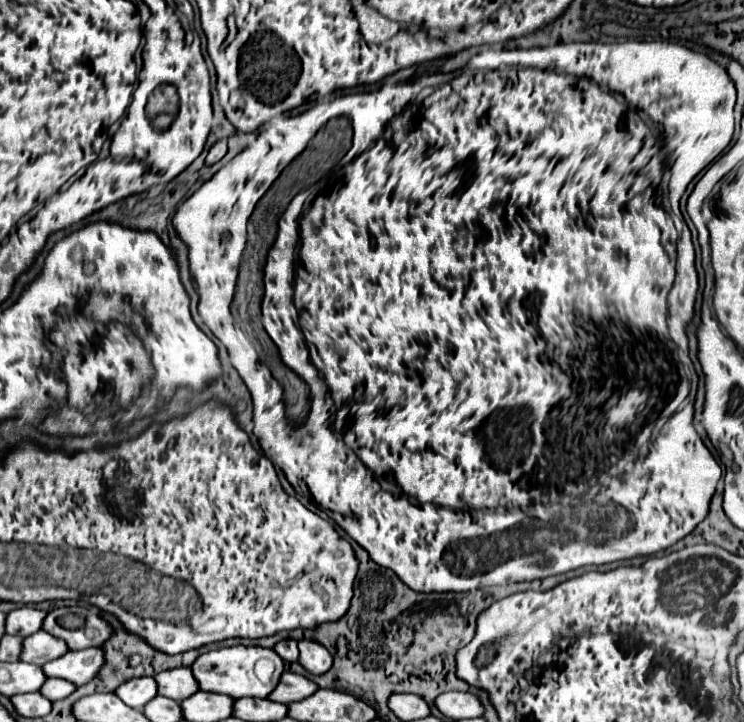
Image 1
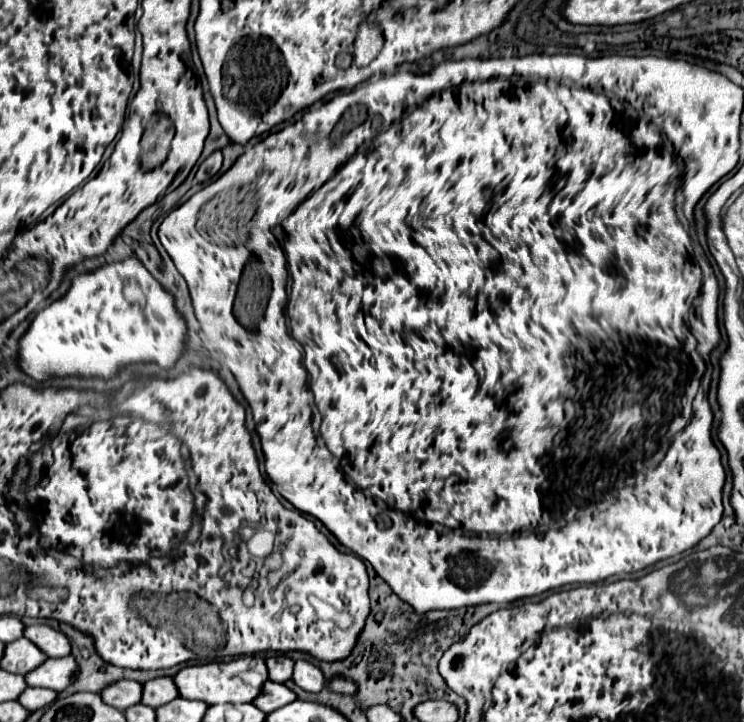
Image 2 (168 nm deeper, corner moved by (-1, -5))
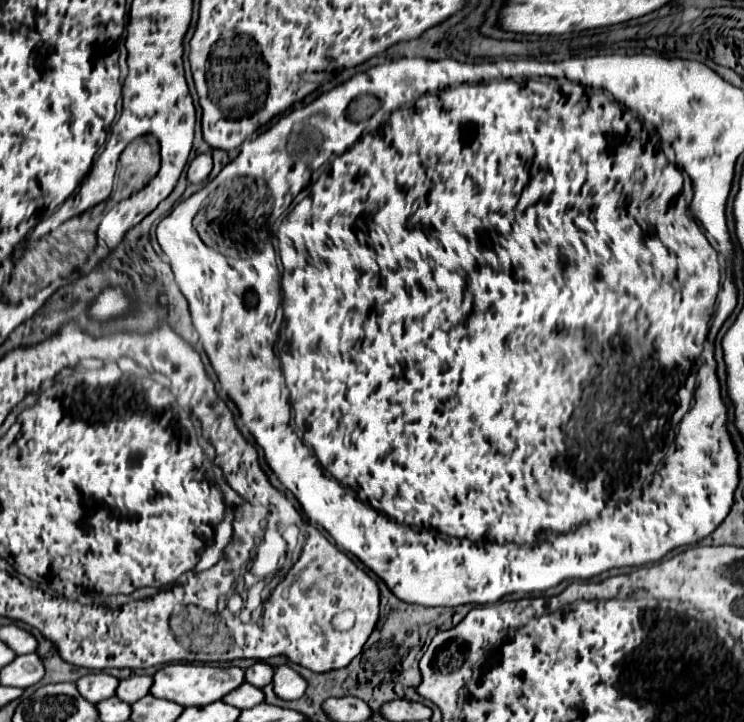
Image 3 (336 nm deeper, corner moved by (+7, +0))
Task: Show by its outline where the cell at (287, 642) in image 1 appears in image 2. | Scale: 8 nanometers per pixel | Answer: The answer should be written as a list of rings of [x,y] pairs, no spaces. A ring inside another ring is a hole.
[[[275,655],[275,657],[267,657],[267,673],[269,673],[269,681],[275,683],[285,683],[287,679],[291,679],[293,675],[293,659],[289,659],[287,655]]]

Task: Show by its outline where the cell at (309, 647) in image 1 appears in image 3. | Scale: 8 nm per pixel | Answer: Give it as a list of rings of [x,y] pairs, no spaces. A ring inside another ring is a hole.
[[[287,664],[275,670],[273,684],[275,684],[275,694],[281,696],[283,700],[297,700],[307,690],[307,680]]]

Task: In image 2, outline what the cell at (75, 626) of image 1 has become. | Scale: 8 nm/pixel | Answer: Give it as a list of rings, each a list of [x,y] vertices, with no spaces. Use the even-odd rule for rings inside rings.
[[[49,625],[25,627],[23,637],[27,637],[31,643],[35,643],[49,657],[65,657],[65,655],[69,655],[69,639],[61,631],[51,629]]]

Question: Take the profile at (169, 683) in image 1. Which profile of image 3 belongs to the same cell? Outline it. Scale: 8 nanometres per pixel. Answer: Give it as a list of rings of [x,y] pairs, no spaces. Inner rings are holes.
[[[131,676],[131,678],[119,682],[119,690],[117,690],[115,696],[129,702],[129,704],[133,704],[139,698],[147,696],[151,692],[151,686],[153,686],[151,676]]]

